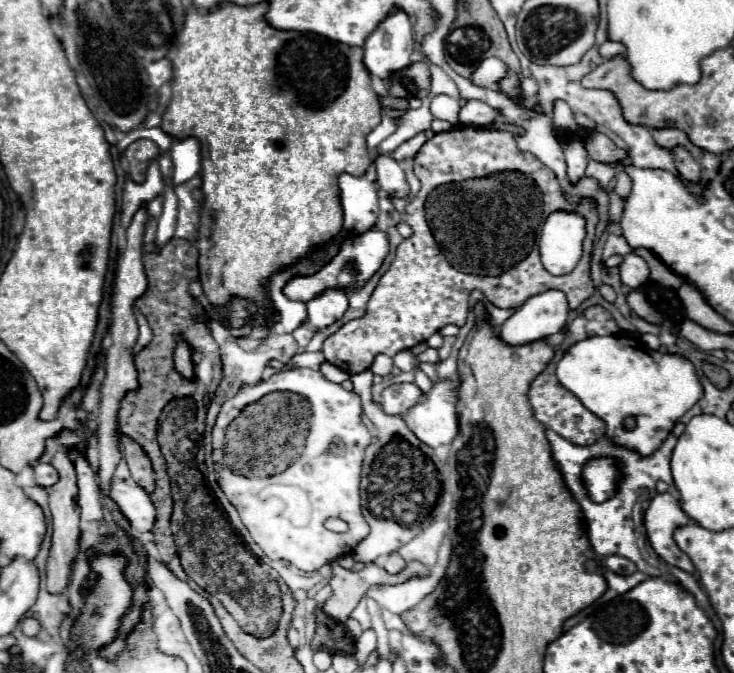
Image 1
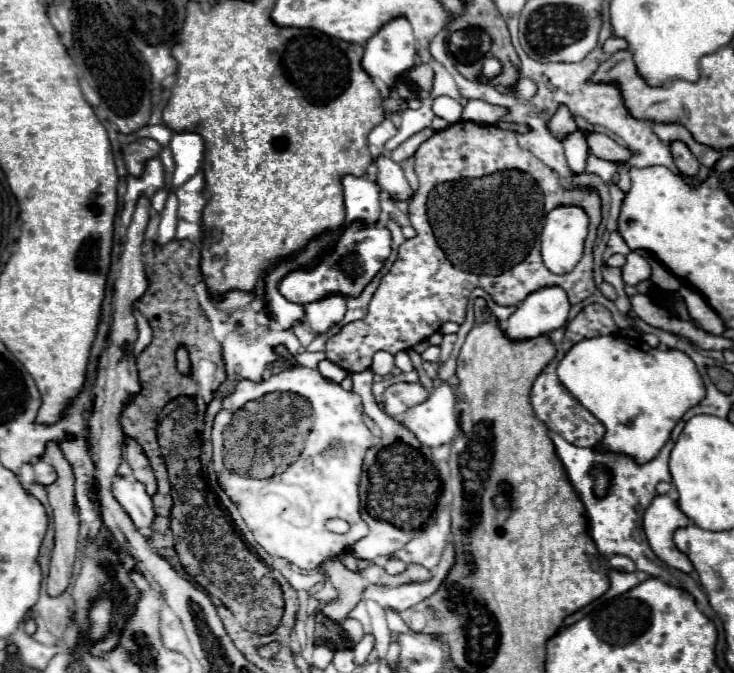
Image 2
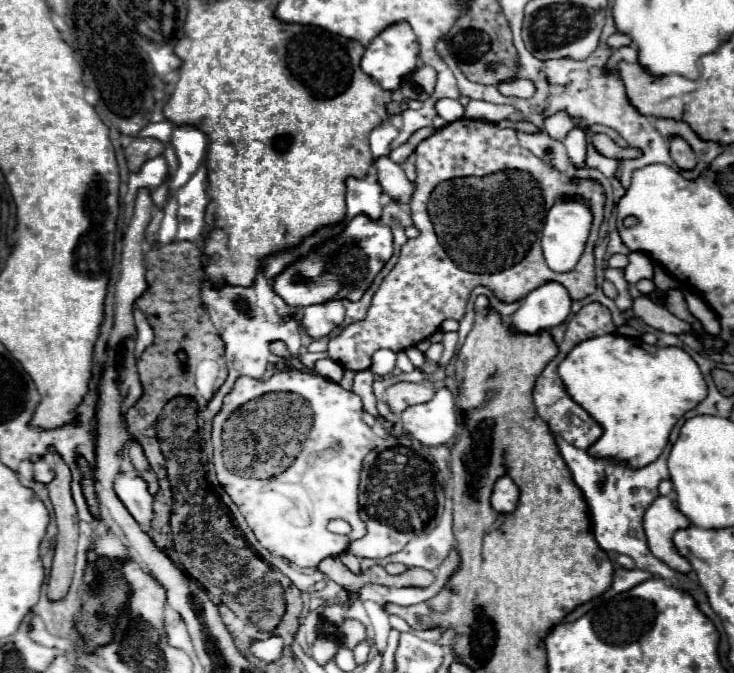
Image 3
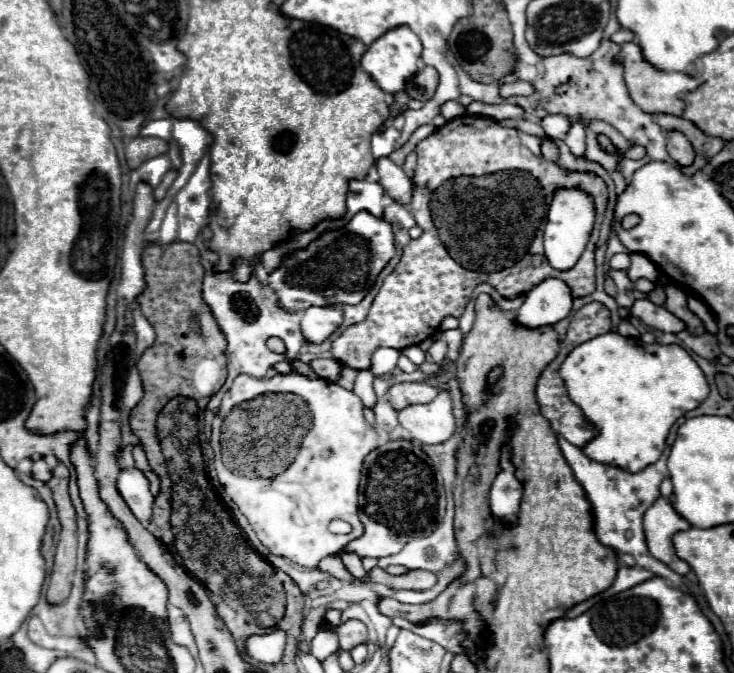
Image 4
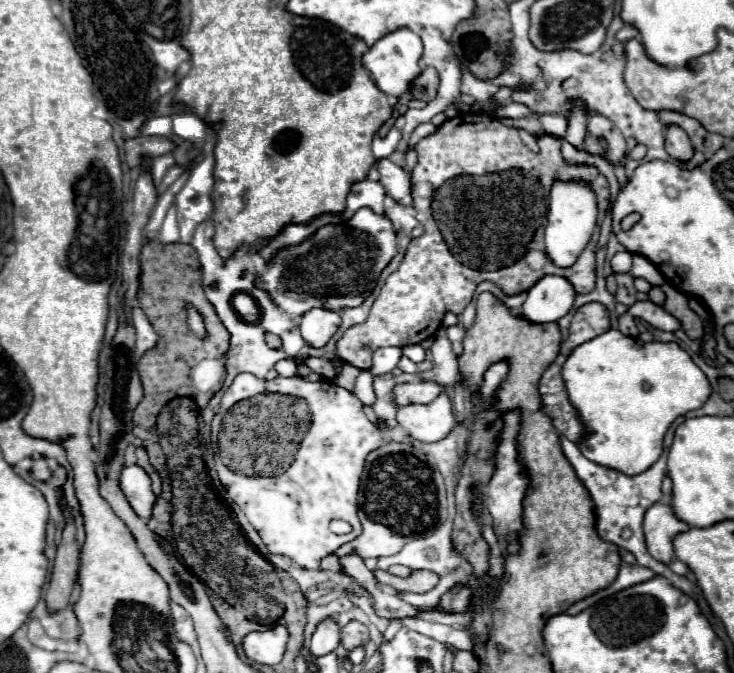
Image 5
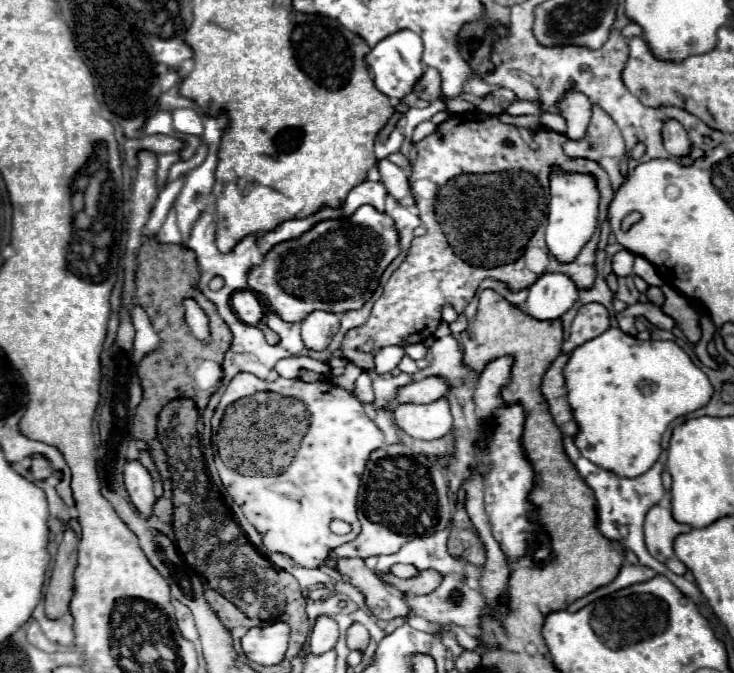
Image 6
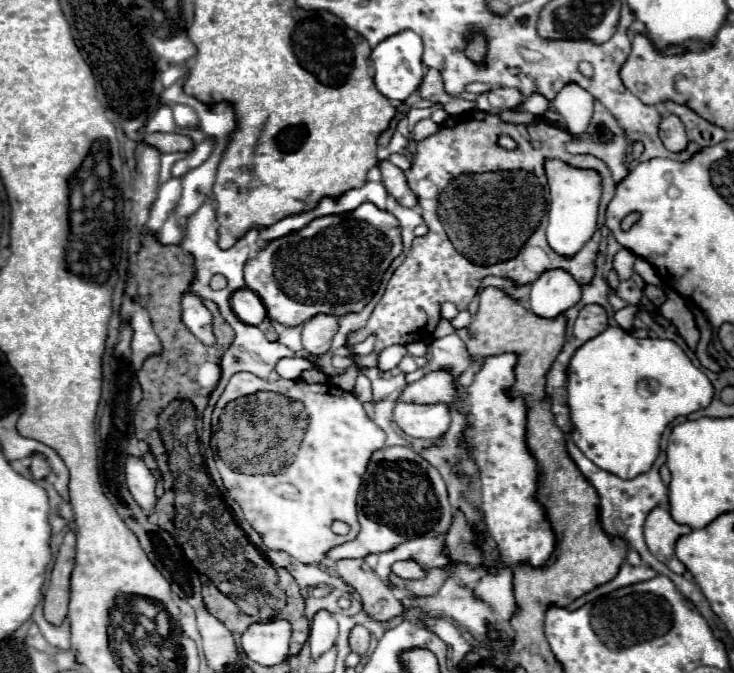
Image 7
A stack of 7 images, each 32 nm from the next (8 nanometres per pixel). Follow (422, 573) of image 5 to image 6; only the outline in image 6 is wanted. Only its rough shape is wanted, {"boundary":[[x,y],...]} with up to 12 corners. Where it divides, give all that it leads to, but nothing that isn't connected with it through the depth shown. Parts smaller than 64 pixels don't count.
{"boundary":[[422,570],[402,580],[380,574],[380,580],[410,594],[430,594],[442,580],[436,570]]}

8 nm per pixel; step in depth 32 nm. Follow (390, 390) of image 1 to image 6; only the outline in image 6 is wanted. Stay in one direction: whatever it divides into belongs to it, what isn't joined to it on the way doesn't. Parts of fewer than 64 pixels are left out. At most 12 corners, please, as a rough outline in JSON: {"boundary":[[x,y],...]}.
{"boundary":[[442,378],[400,386],[398,404],[430,404],[448,392]]}

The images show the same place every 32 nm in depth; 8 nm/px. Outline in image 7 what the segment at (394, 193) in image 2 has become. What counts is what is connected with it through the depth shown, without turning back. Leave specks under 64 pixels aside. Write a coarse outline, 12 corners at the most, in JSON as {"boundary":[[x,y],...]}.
{"boundary":[[382,160],[382,184],[402,206],[418,204],[404,172]]}

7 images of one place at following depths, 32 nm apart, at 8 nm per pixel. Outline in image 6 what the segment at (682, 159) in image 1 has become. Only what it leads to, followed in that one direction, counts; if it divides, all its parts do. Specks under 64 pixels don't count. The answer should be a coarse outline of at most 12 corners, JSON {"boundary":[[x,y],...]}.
{"boundary":[[666,120],[664,146],[672,156],[688,156],[690,140],[676,120]]}

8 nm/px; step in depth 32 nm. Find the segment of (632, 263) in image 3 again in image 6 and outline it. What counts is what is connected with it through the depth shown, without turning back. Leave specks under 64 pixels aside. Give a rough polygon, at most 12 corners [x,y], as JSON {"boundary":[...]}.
{"boundary":[[644,256],[634,258],[634,274],[650,286],[662,286],[664,278]]}

